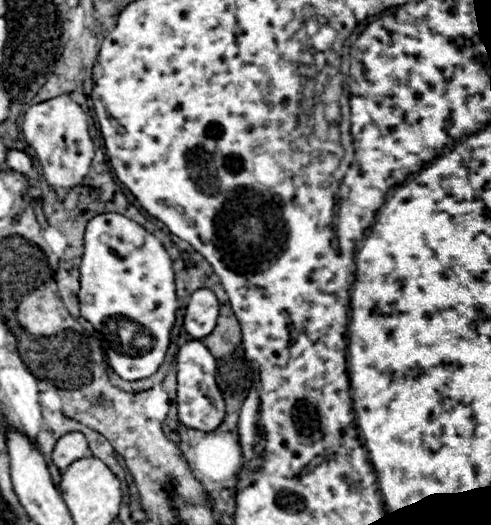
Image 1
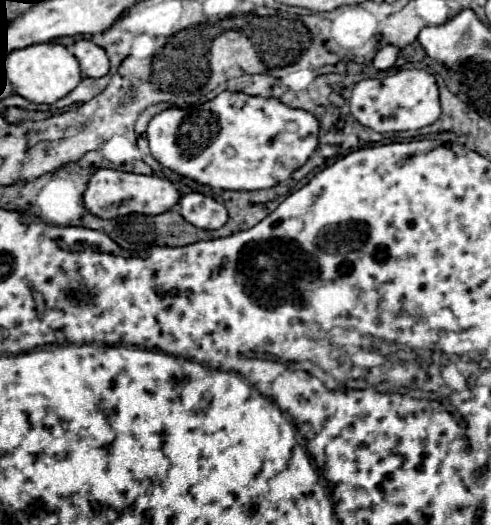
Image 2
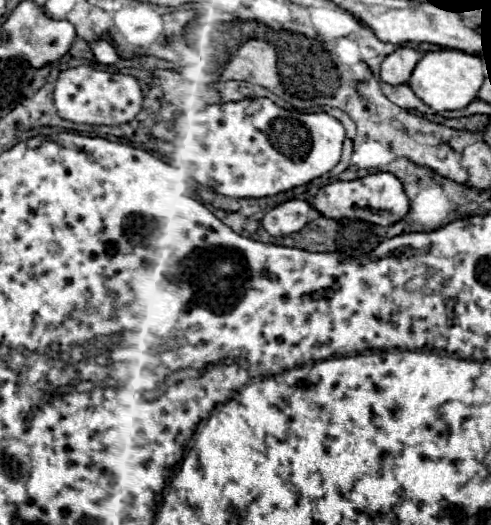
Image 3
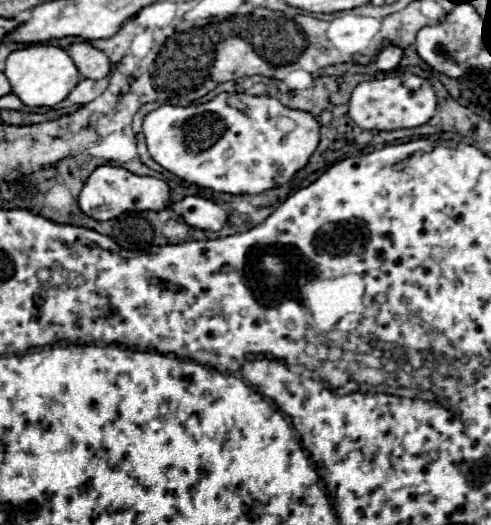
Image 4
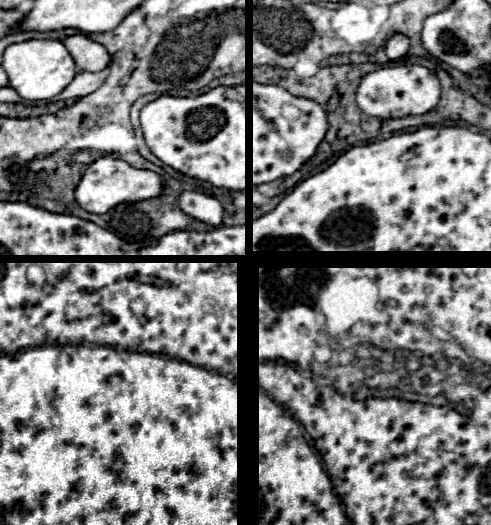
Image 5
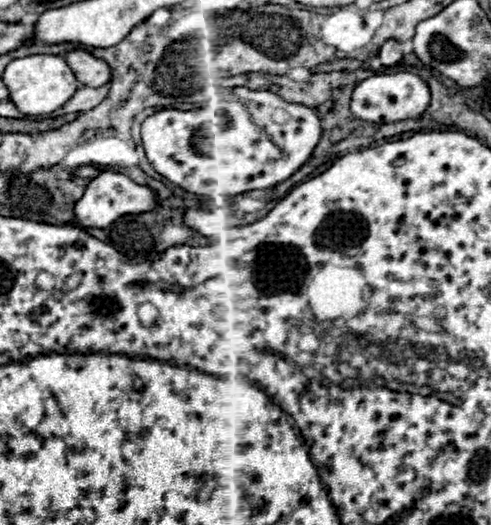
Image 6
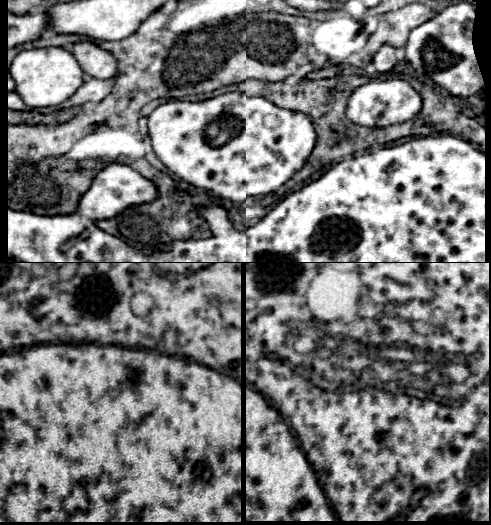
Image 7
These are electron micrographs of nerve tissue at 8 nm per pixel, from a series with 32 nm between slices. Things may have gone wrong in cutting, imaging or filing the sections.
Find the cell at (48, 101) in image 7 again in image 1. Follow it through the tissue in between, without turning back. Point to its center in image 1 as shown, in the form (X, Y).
(92, 493)

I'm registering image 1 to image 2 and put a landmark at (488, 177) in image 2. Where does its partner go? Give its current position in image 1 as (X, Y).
(120, 38)

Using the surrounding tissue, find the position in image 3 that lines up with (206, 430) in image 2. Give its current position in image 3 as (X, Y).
(283, 436)

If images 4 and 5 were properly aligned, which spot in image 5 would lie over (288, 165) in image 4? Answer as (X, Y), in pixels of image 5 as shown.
(295, 153)

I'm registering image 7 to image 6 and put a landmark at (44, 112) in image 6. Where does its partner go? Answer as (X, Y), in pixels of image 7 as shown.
(52, 104)

